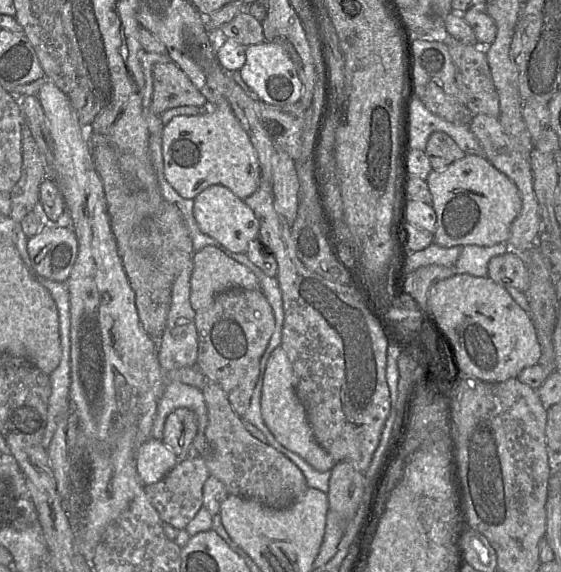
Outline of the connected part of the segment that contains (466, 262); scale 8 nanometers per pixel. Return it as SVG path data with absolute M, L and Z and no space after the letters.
M499 243L491 246L466 245L454 264L455 274L464 273L476 277L488 275L488 262L497 255L510 251L507 243Z

